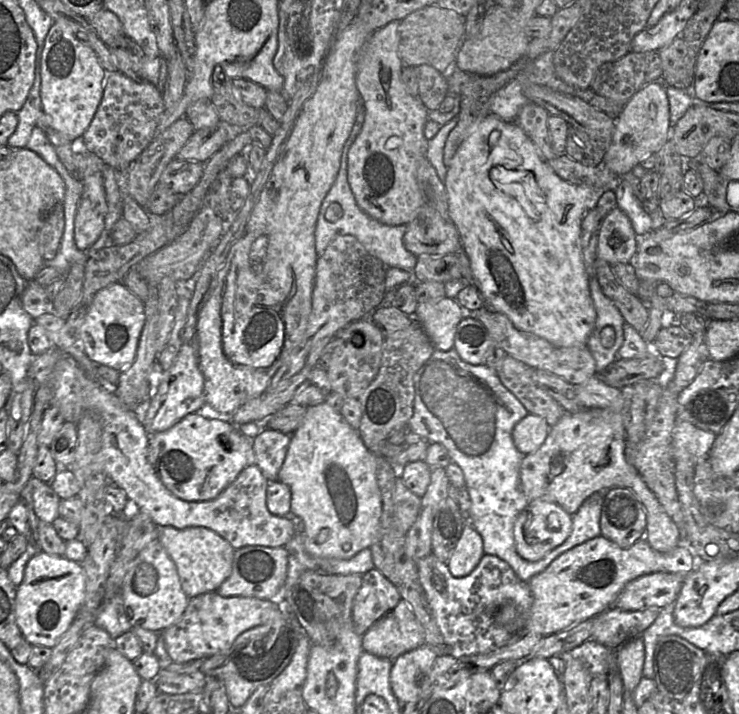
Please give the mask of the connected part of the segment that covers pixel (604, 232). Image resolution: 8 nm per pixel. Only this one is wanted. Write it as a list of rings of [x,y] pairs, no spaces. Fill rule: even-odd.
[[[616,207],[601,221],[596,257],[612,266],[617,263],[630,263],[636,252],[636,234],[631,221]]]

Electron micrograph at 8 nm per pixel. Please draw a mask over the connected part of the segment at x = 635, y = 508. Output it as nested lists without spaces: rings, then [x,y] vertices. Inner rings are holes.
[[[614,487],[603,492],[602,536],[626,548],[644,537],[646,525],[646,510],[632,490]]]

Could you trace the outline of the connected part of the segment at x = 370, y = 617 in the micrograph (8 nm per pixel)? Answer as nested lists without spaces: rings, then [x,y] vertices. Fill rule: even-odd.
[[[375,567],[365,573],[351,611],[356,633],[363,636],[401,600],[402,597],[396,586]]]

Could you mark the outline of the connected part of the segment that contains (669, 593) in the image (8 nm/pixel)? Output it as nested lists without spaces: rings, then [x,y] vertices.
[[[656,572],[637,577],[626,584],[613,607],[625,611],[662,609],[673,603],[685,575]]]

